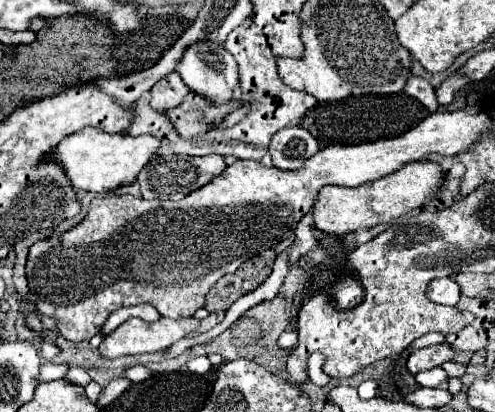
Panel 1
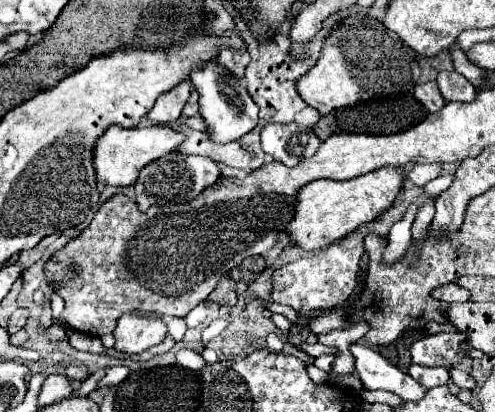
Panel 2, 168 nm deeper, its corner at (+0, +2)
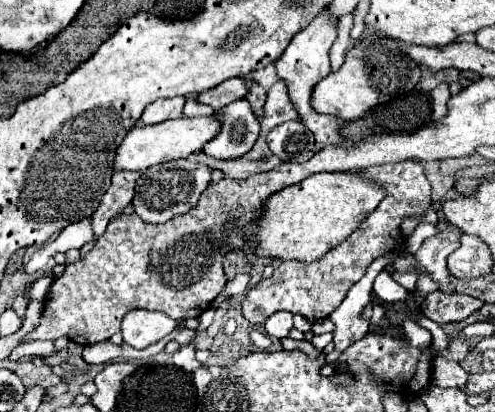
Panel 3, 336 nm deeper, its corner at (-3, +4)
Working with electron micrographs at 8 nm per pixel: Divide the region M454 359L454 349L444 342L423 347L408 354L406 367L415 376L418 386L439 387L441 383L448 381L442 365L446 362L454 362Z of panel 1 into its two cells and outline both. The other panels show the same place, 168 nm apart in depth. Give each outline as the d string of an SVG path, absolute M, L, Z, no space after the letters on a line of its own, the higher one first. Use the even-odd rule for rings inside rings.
M447 342L430 345L417 349L413 353L408 354L406 367L414 376L419 371L425 371L444 365L446 362L454 362L454 349Z
M442 366L428 369L425 371L419 371L415 374L415 380L418 383L418 386L423 387L439 387L441 383L448 381L448 376L446 371L443 370Z

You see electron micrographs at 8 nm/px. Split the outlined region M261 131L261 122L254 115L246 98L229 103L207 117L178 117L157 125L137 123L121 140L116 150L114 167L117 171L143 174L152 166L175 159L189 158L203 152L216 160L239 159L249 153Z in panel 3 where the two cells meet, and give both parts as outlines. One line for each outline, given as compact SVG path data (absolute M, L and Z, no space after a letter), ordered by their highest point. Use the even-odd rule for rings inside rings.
M246 98L236 100L214 114L221 121L221 128L218 135L204 145L203 153L216 160L239 159L249 153L259 137L261 122L254 115L248 100Z
M214 113L207 117L178 117L157 125L137 123L124 136L124 140L121 140L121 145L116 150L115 170L143 174L159 163L192 157L193 153L203 152L204 145L218 135L220 128L221 121Z

